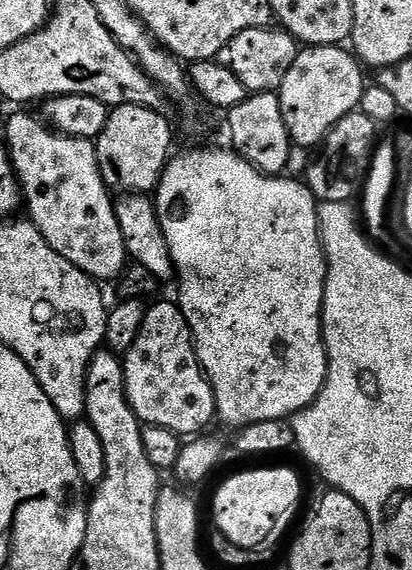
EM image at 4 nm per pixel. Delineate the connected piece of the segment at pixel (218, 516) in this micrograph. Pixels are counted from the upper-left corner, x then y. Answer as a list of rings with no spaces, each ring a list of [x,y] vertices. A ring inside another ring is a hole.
[[[253,468],[225,480],[213,496],[213,520],[216,531],[221,532],[235,546],[243,550],[265,550],[268,544],[277,544],[285,536],[297,507],[301,504],[301,480],[293,468]]]

